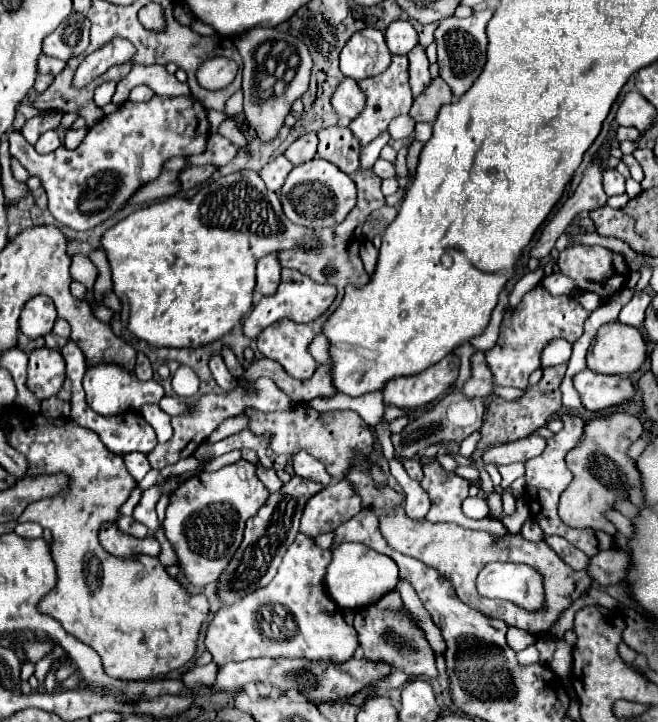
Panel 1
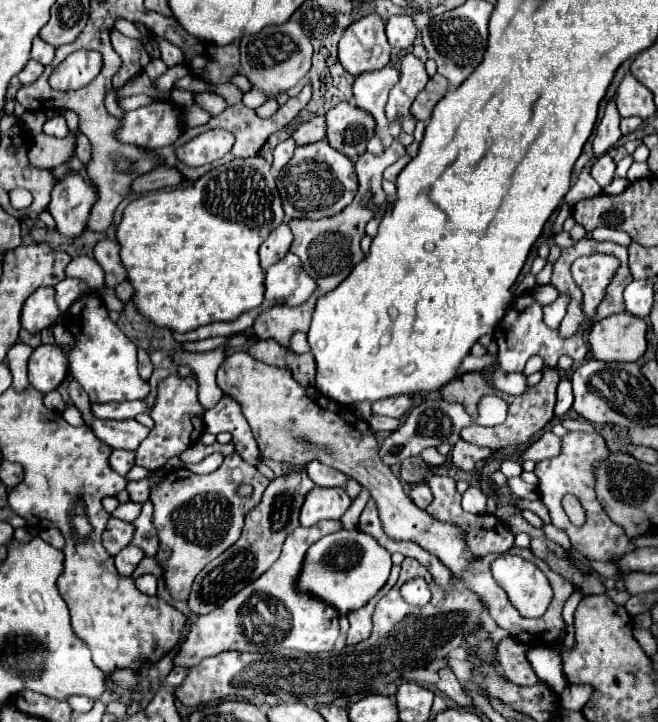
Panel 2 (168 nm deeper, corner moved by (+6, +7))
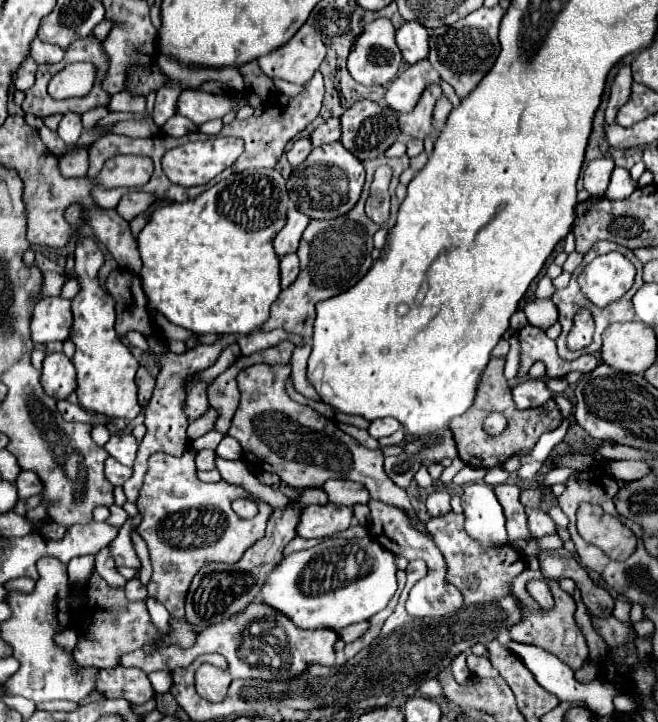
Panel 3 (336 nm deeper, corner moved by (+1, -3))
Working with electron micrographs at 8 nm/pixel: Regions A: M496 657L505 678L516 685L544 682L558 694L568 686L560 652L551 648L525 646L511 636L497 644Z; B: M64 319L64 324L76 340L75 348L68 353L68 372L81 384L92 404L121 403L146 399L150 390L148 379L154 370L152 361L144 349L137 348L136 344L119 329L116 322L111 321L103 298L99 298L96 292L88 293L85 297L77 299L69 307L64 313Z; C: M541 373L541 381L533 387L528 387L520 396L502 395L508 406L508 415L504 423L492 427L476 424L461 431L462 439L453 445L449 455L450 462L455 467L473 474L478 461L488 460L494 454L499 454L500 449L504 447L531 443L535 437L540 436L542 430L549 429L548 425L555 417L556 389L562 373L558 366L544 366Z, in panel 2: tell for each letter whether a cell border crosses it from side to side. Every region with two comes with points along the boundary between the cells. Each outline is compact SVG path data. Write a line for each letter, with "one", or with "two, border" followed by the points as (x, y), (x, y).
A: two, border (532, 648), (527, 652), (528, 662), (540, 681)
B: two, border (138, 348), (136, 350), (137, 371), (147, 380)
C: two, border (462, 440), (479, 446), (486, 446), (493, 454)

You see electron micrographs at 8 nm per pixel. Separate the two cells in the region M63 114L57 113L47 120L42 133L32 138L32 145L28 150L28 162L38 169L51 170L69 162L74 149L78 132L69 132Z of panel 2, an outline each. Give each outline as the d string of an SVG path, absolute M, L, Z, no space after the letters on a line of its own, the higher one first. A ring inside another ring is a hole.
M57 113L52 119L47 120L44 123L42 132L46 133L50 137L63 138L66 137L70 132L68 125L66 124L66 119L63 114Z
M42 132L32 138L32 145L28 150L28 162L38 169L51 170L69 162L74 149L78 132L69 133L66 137L50 137Z

